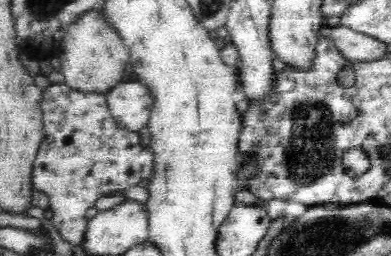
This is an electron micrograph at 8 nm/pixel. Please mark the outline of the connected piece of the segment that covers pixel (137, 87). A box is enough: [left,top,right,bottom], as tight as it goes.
[105,81,153,132]

